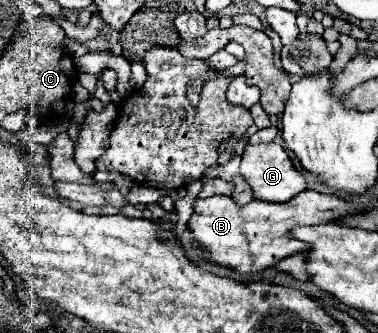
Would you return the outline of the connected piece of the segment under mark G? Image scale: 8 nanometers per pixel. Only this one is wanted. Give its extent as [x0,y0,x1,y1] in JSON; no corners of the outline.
[240,144,306,202]

